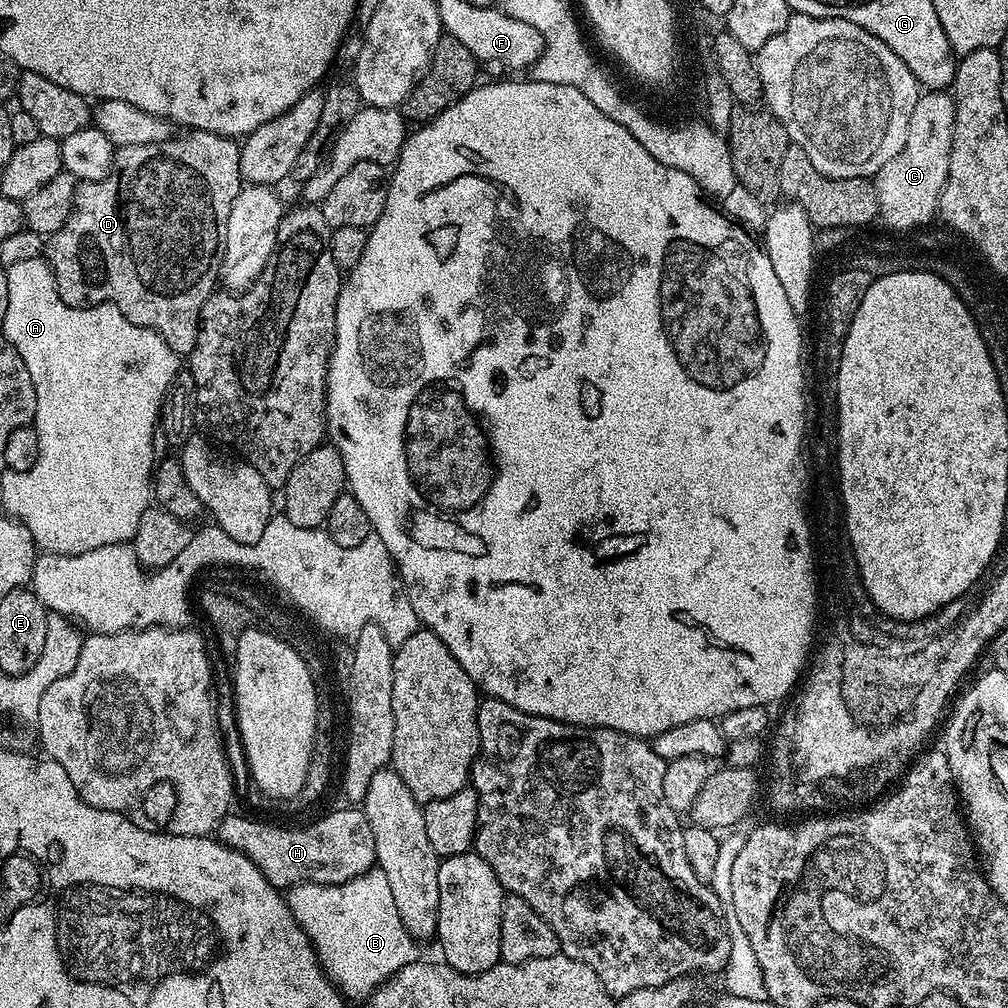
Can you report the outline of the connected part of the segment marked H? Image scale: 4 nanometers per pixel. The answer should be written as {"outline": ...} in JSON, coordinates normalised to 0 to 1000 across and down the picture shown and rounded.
{"outline":[[[345,801],[349,802],[325,806],[303,821],[277,821],[246,810],[227,808],[216,818],[216,832],[244,847],[273,881],[285,883],[294,877],[338,877],[363,867],[374,856],[371,827],[363,808],[356,801]]]}

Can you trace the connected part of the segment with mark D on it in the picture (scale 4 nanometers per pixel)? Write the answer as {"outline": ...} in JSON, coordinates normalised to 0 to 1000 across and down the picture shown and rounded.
{"outline":[[[196,130],[179,134],[161,141],[145,141],[145,145],[115,147],[111,156],[111,174],[100,179],[80,182],[76,186],[69,216],[65,216],[62,228],[47,235],[46,257],[52,265],[56,287],[62,300],[65,300],[71,306],[93,302],[112,302],[129,319],[156,329],[165,339],[165,343],[173,347],[175,353],[186,355],[190,352],[192,339],[196,335],[200,304],[216,286],[218,254],[222,250],[224,240],[224,220],[228,216],[228,204],[232,204],[232,196],[238,191],[240,180],[238,178],[238,143],[231,136]]]}

